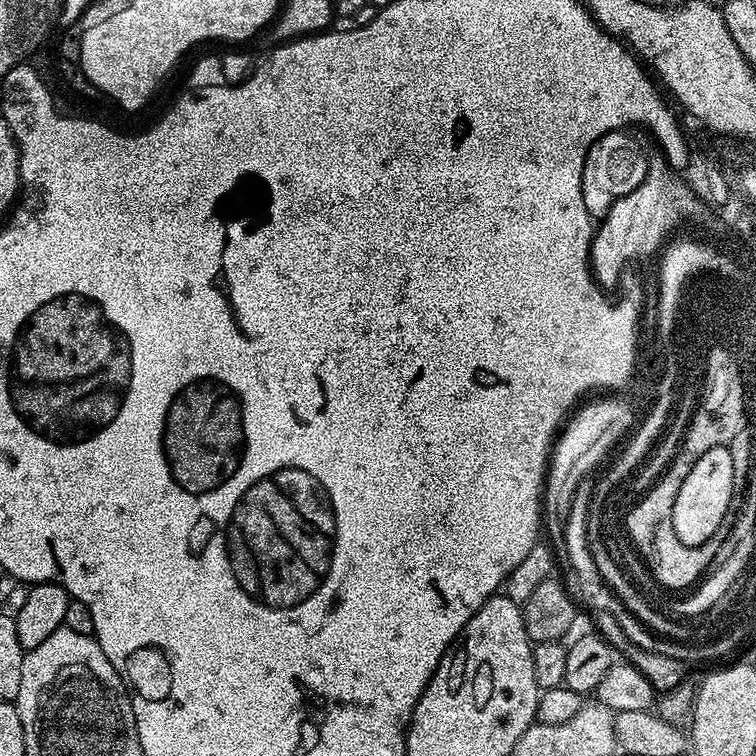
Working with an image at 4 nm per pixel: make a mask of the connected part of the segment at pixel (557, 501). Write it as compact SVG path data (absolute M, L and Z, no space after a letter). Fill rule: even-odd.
M601 396L599 402L582 418L574 418L572 423L572 439L564 443L562 466L549 468L546 473L544 490L548 493L548 518L545 527L547 531L563 533L570 514L571 502L575 490L585 477L591 477L592 472L608 456L608 451L623 438L624 432L632 428L632 408L627 399L618 396Z

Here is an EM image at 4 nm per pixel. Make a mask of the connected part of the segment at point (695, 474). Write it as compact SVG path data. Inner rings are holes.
M708 446L698 462L694 462L694 470L686 474L686 482L682 482L682 490L678 490L678 498L674 498L673 525L678 538L687 547L699 547L717 532L723 520L725 508L730 506L731 494L734 490L734 458L728 446Z

